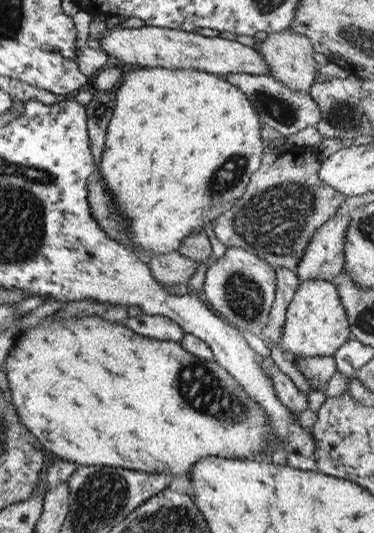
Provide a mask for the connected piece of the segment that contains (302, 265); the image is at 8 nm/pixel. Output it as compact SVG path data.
M334 214L316 229L297 266L296 274L300 281L320 279L332 282L344 270L346 229L354 214Z

